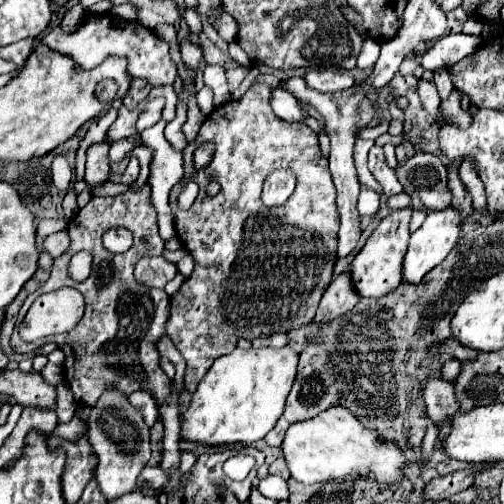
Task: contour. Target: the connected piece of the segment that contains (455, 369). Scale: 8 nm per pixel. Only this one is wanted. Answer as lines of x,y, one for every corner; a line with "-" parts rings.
451,359
451,361
445,361
445,363
441,365
441,377
443,377
445,381
453,381
457,375
459,375
459,361

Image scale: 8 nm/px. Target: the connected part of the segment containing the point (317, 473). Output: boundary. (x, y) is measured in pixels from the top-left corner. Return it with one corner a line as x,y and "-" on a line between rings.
329,407
309,421
293,423
281,445
291,475
305,483
323,483
337,479
365,479
387,487
397,487
403,481
403,469
407,465
405,451
397,441
381,439
379,433
359,423
355,415
345,407

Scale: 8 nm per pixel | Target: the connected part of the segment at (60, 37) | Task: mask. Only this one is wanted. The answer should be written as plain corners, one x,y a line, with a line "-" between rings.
99,13
99,15
85,15
83,21
75,27
75,31
65,33
59,25
49,25
47,33
39,39
41,45
47,45
59,53
67,53
73,57
73,61
85,69
91,69
99,65
107,55
125,55
129,59
129,73
133,77
149,81
151,87
167,85
175,81
175,63
169,57
169,43
157,37
151,29
145,25
139,25
139,21
127,21
127,19
113,19
111,13

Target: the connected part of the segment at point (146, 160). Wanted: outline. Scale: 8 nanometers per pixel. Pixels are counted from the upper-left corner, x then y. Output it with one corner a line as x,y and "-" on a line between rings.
136,147
132,156
139,159
141,165
139,174
149,174
149,165
152,157
151,150
145,147

